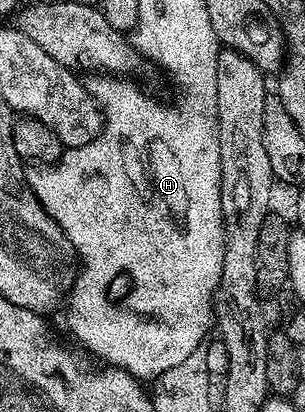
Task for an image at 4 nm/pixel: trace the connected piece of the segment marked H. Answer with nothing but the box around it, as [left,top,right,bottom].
[29,77,225,381]

